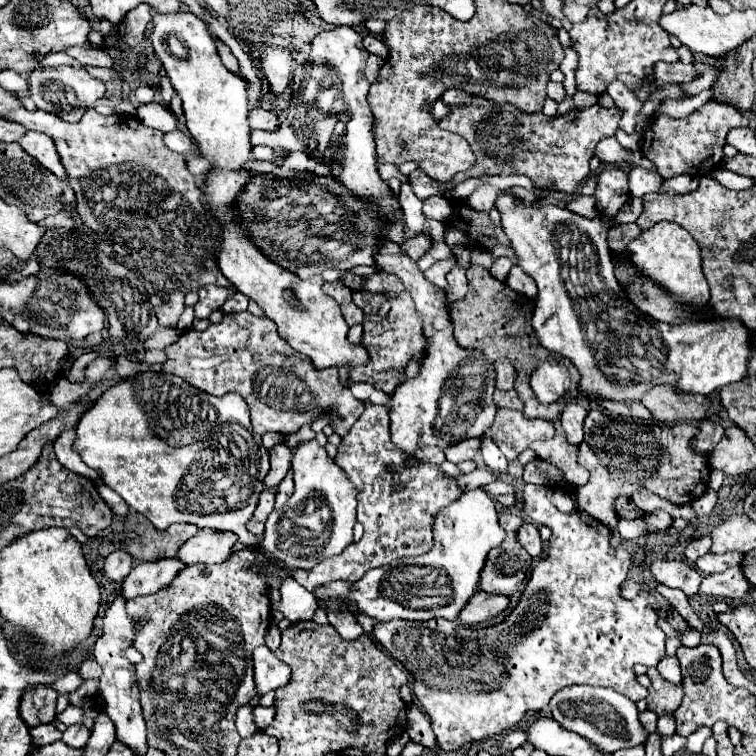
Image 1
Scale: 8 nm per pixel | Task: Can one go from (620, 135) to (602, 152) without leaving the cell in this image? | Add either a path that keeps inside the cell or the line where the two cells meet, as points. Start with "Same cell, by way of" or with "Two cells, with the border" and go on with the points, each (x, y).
Two cells, with the border (615, 136), (617, 142), (619, 142), (619, 144), (621, 144), (623, 148), (626, 148), (627, 150), (632, 150), (633, 152), (640, 151)

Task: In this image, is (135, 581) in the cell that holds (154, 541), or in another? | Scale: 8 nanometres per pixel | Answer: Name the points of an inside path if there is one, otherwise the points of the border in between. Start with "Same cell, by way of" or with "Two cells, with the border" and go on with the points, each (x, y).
Two cells, with the border (136, 562), (154, 561), (167, 557), (177, 557)

